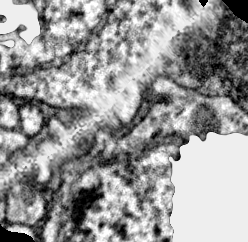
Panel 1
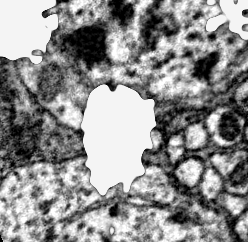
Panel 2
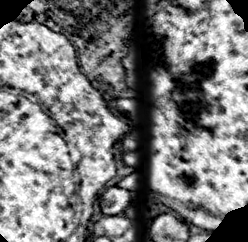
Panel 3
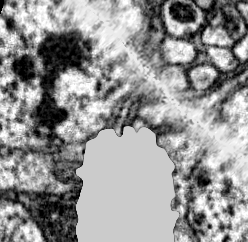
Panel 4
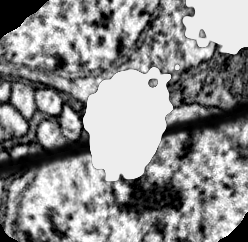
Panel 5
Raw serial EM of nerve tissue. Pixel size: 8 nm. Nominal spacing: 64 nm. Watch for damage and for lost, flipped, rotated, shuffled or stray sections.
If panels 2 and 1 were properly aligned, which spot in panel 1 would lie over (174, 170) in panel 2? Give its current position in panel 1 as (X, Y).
(44, 106)

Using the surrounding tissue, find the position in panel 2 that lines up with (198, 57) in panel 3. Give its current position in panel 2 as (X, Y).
(101, 5)

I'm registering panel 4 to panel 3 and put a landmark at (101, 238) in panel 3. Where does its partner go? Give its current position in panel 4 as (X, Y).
(234, 55)

